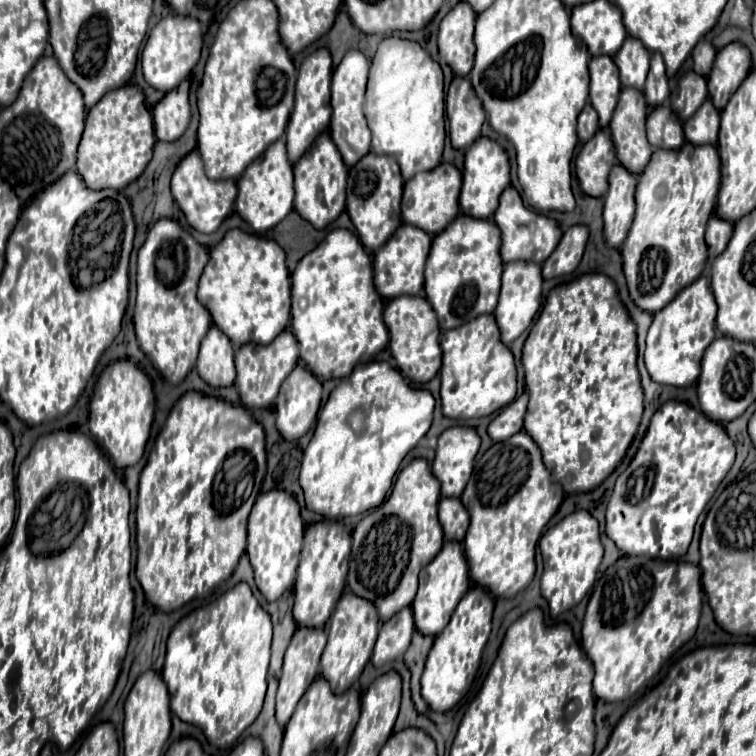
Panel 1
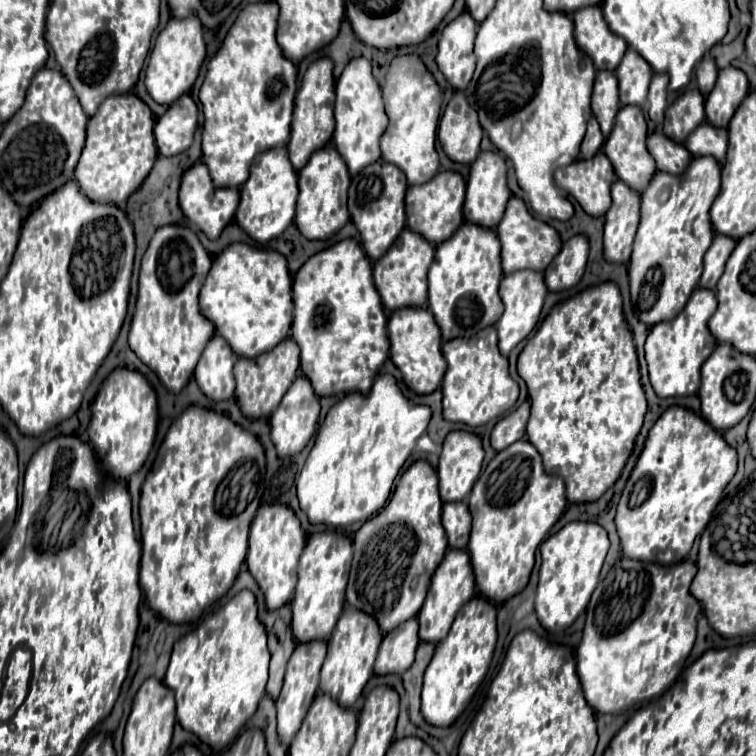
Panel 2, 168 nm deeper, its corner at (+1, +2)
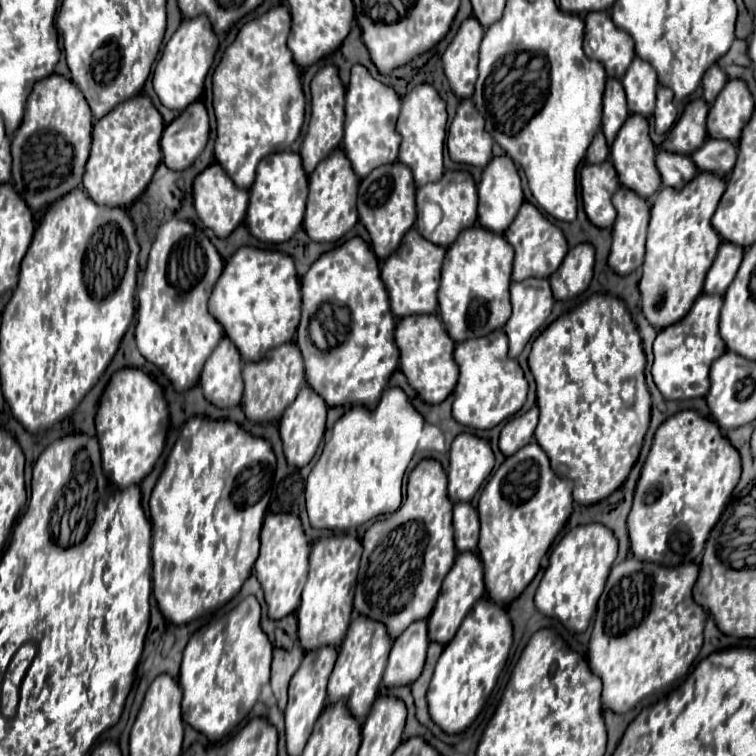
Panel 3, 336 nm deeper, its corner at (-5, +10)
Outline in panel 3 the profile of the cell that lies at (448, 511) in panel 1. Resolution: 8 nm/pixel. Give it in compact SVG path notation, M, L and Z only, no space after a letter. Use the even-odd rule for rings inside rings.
M457 502L453 508L453 530L457 550L475 552L479 540L479 516L469 502Z

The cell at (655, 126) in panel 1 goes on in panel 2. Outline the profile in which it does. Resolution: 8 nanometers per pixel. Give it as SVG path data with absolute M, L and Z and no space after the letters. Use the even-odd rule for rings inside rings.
M653 134L647 138L647 150L657 162L657 170L665 170L667 174L679 176L691 162L691 154L685 146L675 144L663 134Z

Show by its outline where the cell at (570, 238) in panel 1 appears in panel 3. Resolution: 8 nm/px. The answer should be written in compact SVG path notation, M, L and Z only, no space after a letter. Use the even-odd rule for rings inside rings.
M589 242L571 248L563 258L561 266L557 268L557 272L549 276L555 300L567 300L587 290L593 278L593 264L595 264L595 248Z

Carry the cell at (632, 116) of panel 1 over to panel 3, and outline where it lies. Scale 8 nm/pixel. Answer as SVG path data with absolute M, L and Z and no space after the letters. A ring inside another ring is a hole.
M631 114L627 122L621 126L613 146L611 146L611 160L619 174L619 182L629 190L635 190L639 196L649 198L661 188L661 174L655 166L655 144L649 138L649 122L641 114Z

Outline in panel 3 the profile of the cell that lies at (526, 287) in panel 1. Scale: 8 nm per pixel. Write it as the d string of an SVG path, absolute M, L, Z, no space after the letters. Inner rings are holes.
M535 276L521 282L511 282L509 290L513 314L505 324L505 332L509 336L509 356L517 358L551 314L553 294L549 280Z

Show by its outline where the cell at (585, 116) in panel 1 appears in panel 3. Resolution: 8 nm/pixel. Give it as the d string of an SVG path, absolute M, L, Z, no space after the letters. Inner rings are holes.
M599 130L599 132L595 134L589 150L587 150L587 162L589 162L589 164L599 164L599 162L607 160L607 156L609 156L609 146L607 146L607 142L605 142L603 132Z

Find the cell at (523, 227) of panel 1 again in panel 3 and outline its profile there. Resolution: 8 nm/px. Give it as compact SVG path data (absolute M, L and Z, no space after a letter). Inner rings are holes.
M523 202L519 214L515 216L515 222L511 222L511 226L507 228L505 238L515 250L513 280L517 282L529 276L541 276L541 278L551 276L559 268L559 262L563 262L569 248L563 232L553 222L549 222L531 202Z

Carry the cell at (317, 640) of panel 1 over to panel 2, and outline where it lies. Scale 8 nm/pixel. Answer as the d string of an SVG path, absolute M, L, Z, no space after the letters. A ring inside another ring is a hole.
M309 642L309 644L297 644L289 664L287 664L287 674L285 674L285 684L283 690L277 698L277 732L279 740L283 746L289 746L289 742L295 738L297 730L301 728L301 722L317 694L319 686L319 672L323 666L327 654L327 644L325 642Z

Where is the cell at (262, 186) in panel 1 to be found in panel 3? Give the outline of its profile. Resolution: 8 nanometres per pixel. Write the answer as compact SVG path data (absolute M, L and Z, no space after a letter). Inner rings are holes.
M285 150L263 158L257 166L257 178L249 188L249 208L245 216L245 226L261 242L285 242L303 224L305 200L307 200L307 174L301 166L301 156L297 152Z

